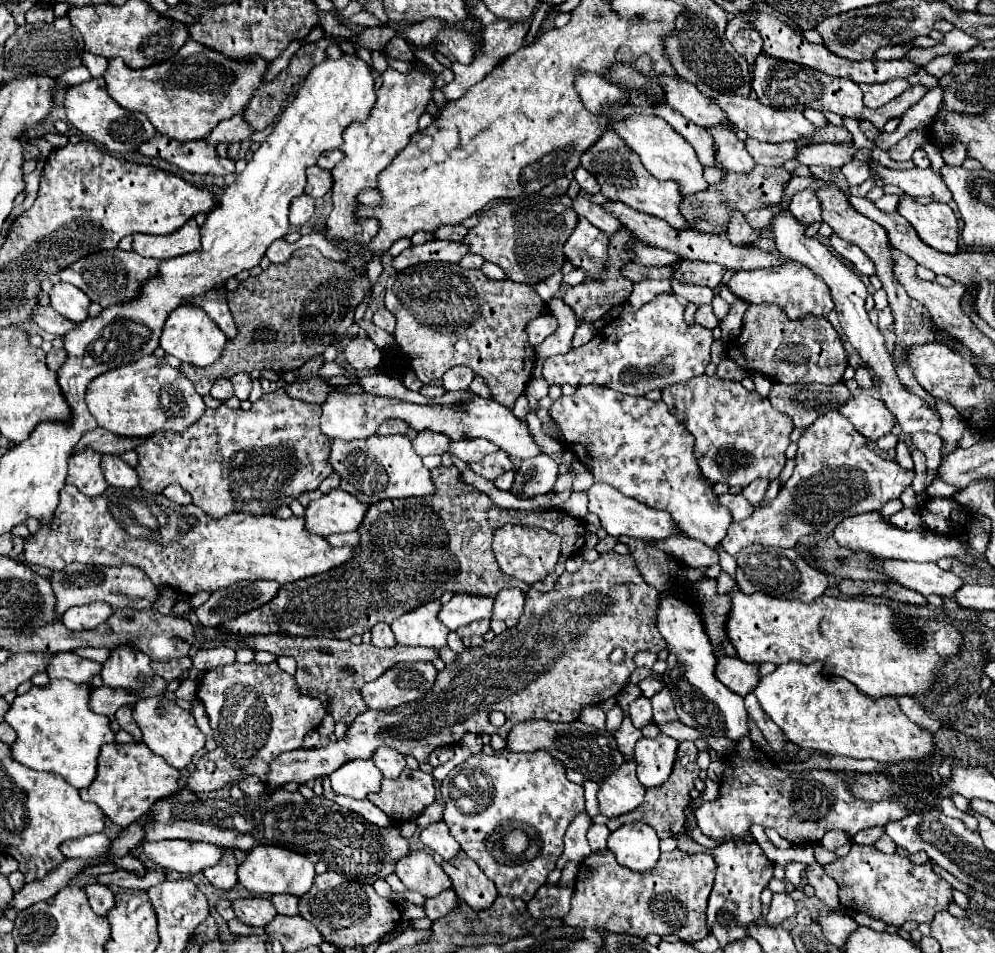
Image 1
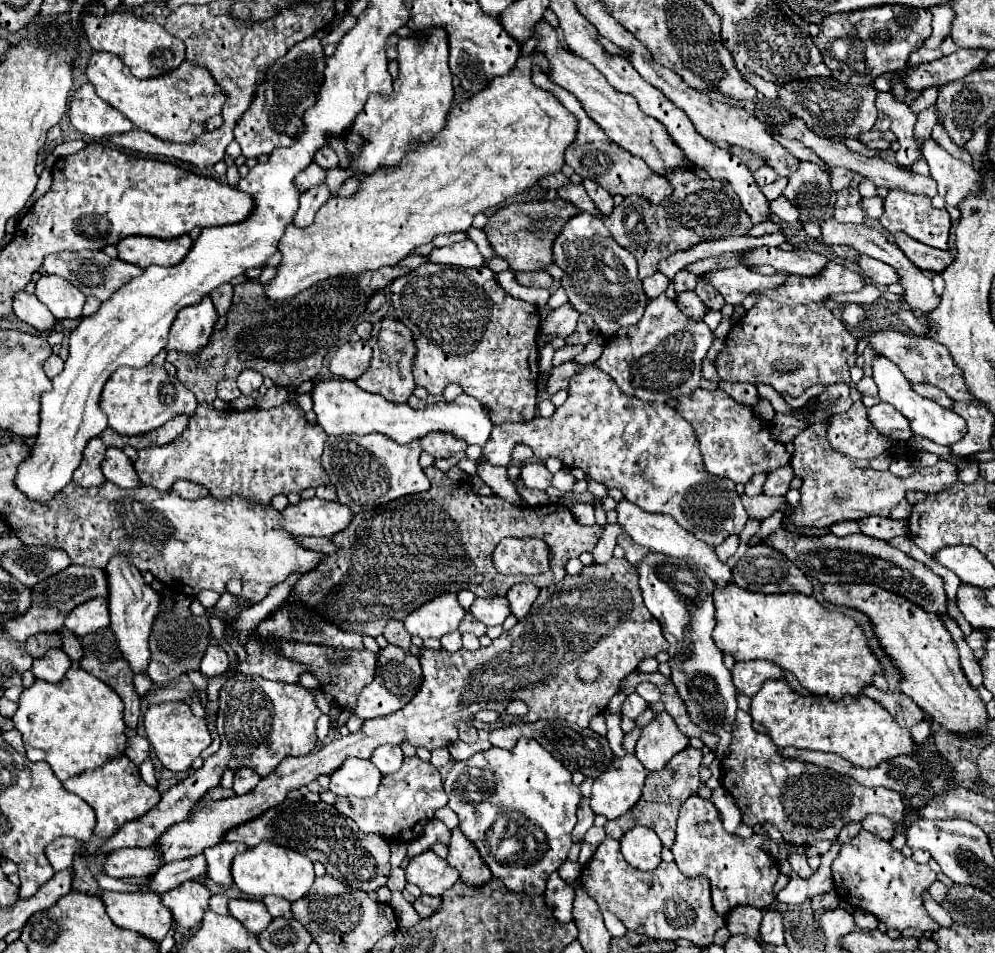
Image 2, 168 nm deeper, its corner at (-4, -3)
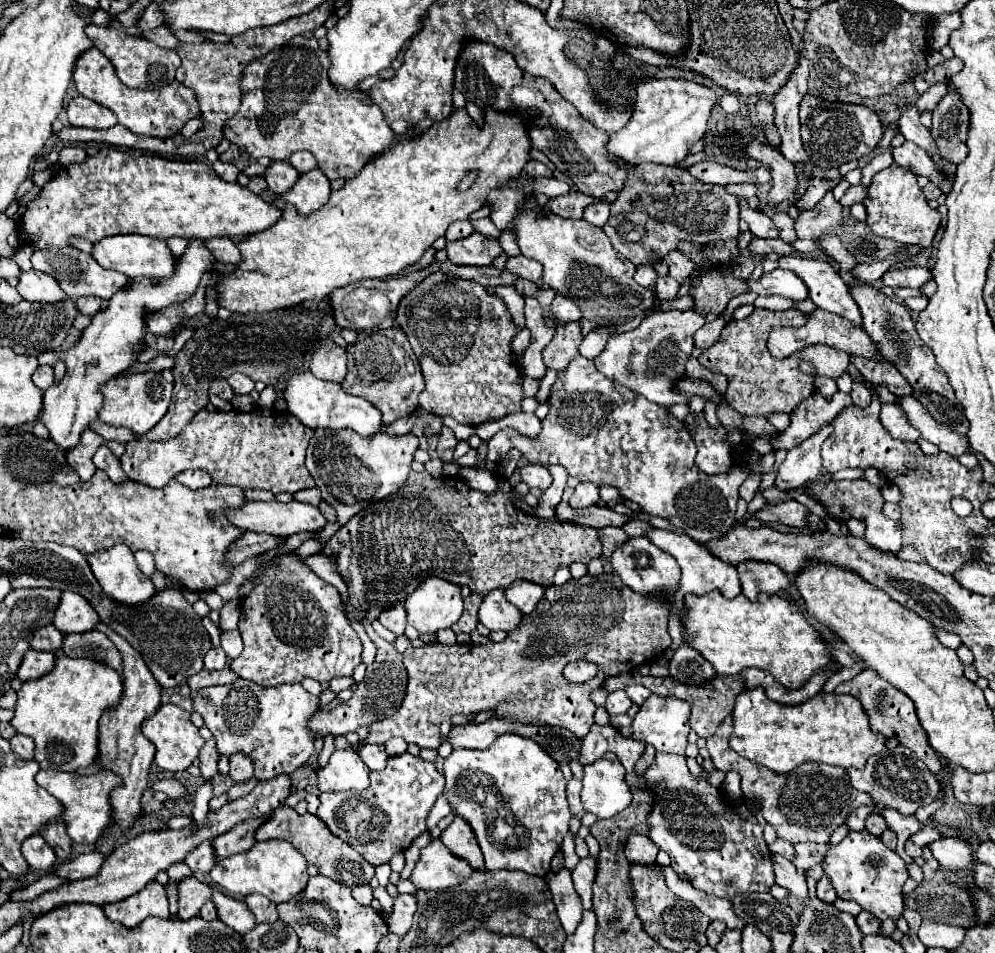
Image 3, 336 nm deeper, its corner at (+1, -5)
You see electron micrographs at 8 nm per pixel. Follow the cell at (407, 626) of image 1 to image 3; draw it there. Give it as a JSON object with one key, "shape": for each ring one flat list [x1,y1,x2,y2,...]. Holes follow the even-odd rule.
{"shape":[[426,578,422,586,418,586,410,598,406,598,406,612,408,624,412,624,420,634,436,634,442,628,450,628,462,616,460,588,442,578]]}

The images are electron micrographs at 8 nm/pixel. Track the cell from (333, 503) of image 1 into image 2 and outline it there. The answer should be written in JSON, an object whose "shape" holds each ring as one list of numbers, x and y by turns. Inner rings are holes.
{"shape":[[319,498,301,500,297,506,283,510,283,528,293,536,335,536,353,520,351,508]]}

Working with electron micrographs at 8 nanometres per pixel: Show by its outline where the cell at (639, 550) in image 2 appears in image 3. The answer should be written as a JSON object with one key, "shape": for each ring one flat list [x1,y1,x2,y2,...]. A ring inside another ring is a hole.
{"shape":[[606,526,598,530,598,538,602,538,602,548,604,548,604,558,610,558,612,550,628,540,626,532,616,526]]}

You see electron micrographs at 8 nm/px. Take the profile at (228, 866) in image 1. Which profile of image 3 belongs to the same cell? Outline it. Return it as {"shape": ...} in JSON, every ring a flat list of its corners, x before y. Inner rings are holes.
{"shape":[[268,816,262,818,252,818,246,822,240,822,238,826,234,826,234,830,228,830,226,834,220,834,218,838,214,838,214,850,218,858,226,858,230,854,238,854,238,852,246,852,250,850,256,840,254,834,258,830,258,824,264,822]]}

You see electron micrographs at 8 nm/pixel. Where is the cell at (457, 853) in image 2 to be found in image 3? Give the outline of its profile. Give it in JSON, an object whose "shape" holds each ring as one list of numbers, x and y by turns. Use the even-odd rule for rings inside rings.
{"shape":[[458,814,454,816,452,824,442,832,440,840,450,848,450,852,454,856,470,862,470,866,474,870,484,868,484,858,482,858,482,850,478,846,478,840,474,838,470,824,462,816,458,816]]}

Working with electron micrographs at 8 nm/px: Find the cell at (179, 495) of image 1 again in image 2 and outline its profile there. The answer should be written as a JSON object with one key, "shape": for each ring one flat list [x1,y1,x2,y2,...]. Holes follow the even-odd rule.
{"shape":[[177,480,175,486,173,486,173,490,179,492,179,496,185,498,185,500,199,500,199,498,203,498,203,496,209,494,203,486,199,486,195,482,189,482,189,480]]}

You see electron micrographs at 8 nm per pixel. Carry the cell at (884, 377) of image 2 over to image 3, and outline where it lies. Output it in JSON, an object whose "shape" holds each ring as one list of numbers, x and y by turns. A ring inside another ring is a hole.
{"shape":[[904,396,904,398,900,400,900,408,908,414,910,424,920,430,922,438,928,440,928,442,932,442,932,444,936,444,942,452,946,452,946,454,950,454,950,456,954,456,954,458,958,458,958,456,962,456,964,452,968,452,968,448,970,448,968,438,956,434,954,430,950,430,950,428,944,426,944,424,938,424,938,422,926,412,926,408,920,406,920,402,918,402,916,398]]}

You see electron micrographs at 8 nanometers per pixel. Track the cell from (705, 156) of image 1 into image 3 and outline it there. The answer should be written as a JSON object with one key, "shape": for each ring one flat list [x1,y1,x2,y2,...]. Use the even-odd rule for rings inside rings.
{"shape":[[740,198,740,218,744,218,748,222,748,226,756,238,778,238,780,236,780,230,772,224,772,220,764,212,748,208,744,198]]}

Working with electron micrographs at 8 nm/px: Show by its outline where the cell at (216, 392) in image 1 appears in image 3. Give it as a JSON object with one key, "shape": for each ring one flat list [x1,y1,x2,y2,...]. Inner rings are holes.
{"shape":[[214,380,210,384,210,394,216,394,216,396,220,396,224,400,232,400,234,398,234,392,232,392,232,388,230,388,230,384,226,380]]}

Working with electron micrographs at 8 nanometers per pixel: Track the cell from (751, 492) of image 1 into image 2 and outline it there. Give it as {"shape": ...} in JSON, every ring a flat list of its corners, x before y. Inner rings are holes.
{"shape":[[787,464,783,468,777,468,775,472,771,472,763,484,763,494,767,496,785,496,785,492,789,490,789,482,793,478,793,468]]}

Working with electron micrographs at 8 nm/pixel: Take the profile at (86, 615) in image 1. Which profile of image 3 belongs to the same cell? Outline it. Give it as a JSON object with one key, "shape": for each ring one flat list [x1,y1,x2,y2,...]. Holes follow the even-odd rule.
{"shape":[[62,592,60,604,52,620,56,630,60,630,62,634,88,632,94,628,96,622,100,622,100,618,94,612,94,608,86,602,86,598,82,598,76,592]]}

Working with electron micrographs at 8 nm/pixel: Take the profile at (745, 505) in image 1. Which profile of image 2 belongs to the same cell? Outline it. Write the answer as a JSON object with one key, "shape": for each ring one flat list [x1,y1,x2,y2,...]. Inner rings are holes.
{"shape":[[743,494,741,496,741,502,743,502,743,508,747,510,749,518,757,518,757,520,765,520,767,516,771,516,775,510,783,510,783,514,789,514,791,512,791,506,787,504,787,500,783,496,777,496,777,498,771,498,771,496,765,496,765,494,759,494,759,496,747,496]]}

